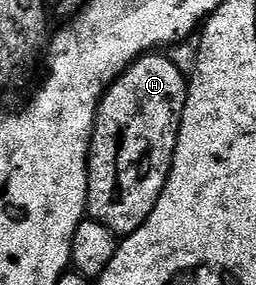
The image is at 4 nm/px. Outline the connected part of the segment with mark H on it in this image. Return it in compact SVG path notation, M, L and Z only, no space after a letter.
M148 54L139 57L135 63L128 66L111 83L110 88L103 93L103 100L99 103L99 109L97 110L95 129L91 135L91 153L87 159L87 216L92 220L100 220L105 226L109 226L109 230L113 230L115 235L120 238L133 234L143 225L145 218L149 218L149 214L153 214L153 206L157 206L157 198L161 198L161 194L165 190L165 182L169 178L173 166L173 154L177 150L177 138L181 130L181 118L185 110L188 87L188 77L181 70L177 70L177 66L173 66L170 55Z

